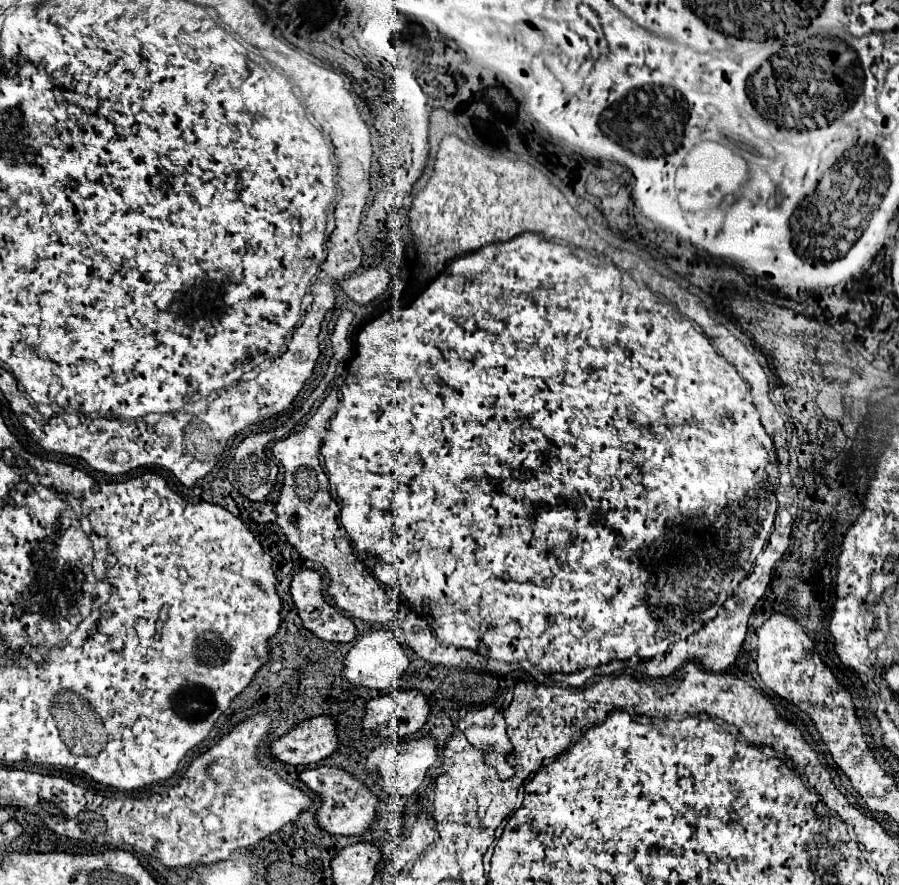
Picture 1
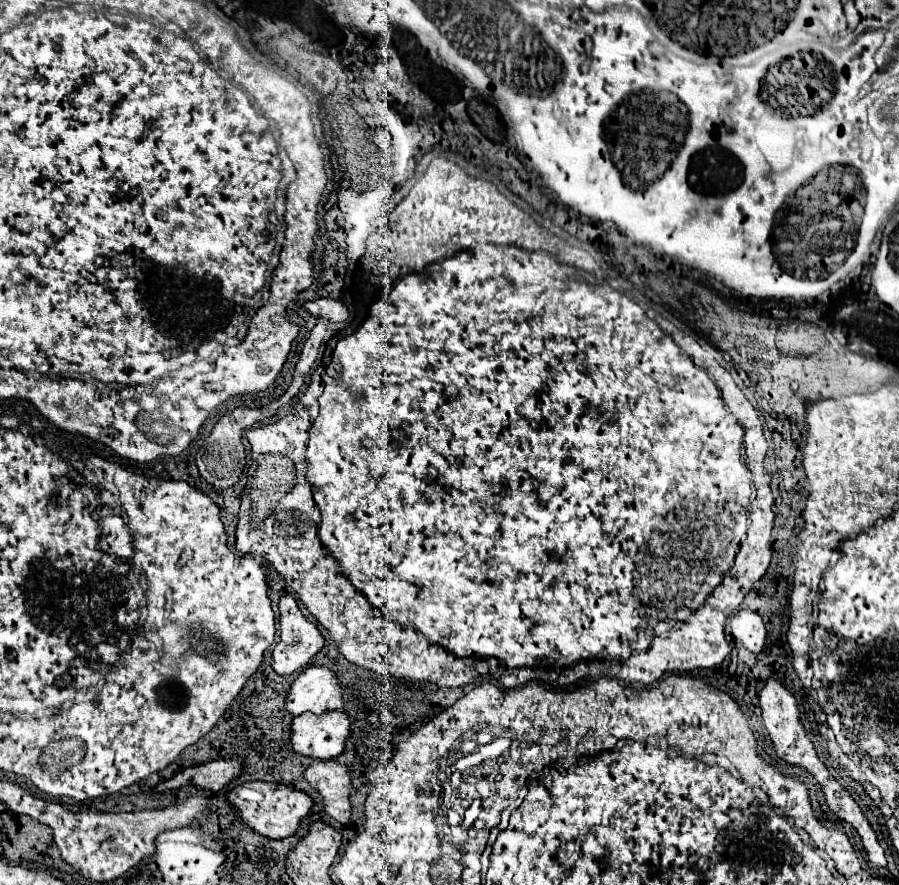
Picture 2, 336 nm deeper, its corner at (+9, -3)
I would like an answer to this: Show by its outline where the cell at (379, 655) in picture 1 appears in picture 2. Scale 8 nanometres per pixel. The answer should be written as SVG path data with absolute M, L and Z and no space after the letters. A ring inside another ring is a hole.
M320 665L306 667L292 683L286 695L286 709L292 715L300 715L306 711L322 713L326 709L342 709L342 707L344 707L342 683L328 667Z

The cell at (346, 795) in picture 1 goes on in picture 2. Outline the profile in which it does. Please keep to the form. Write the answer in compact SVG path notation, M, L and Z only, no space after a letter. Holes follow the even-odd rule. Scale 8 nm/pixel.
M248 781L248 783L236 785L226 793L226 797L238 809L240 819L246 825L250 825L254 831L270 839L284 839L294 835L314 805L312 797L300 789L286 787L280 783L266 783L266 781Z

